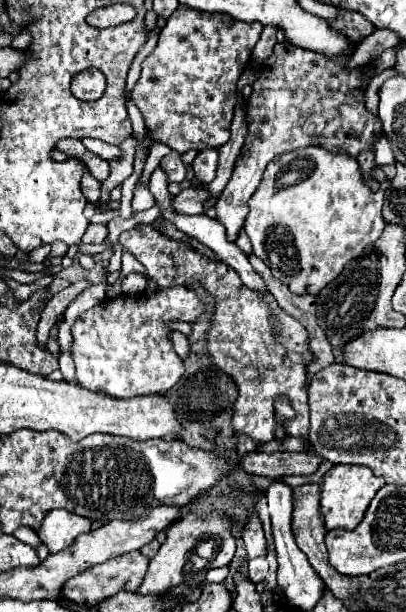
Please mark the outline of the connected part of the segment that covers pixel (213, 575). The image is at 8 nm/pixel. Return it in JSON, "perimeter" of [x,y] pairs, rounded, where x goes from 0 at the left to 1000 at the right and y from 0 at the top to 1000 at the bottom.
{"perimeter":[[[562,925],[517,930],[517,933],[512,933],[510,936],[510,943],[490,958],[495,962],[500,962],[510,954],[552,949],[552,946],[559,941],[562,941]]]}

